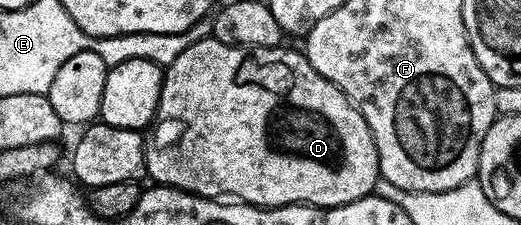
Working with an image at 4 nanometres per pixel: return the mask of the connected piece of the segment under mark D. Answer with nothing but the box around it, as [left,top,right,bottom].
[144,38,381,209]

